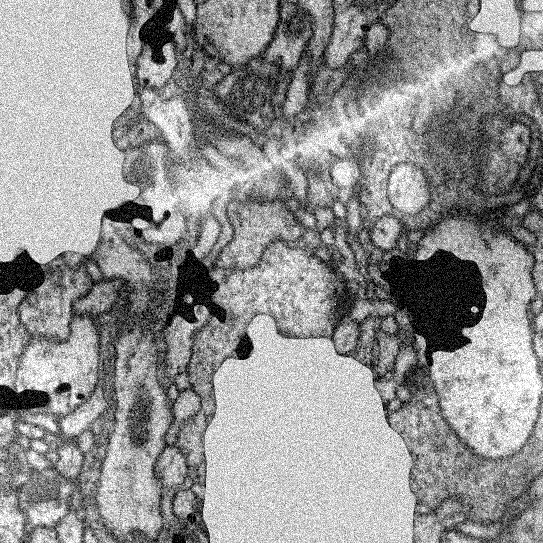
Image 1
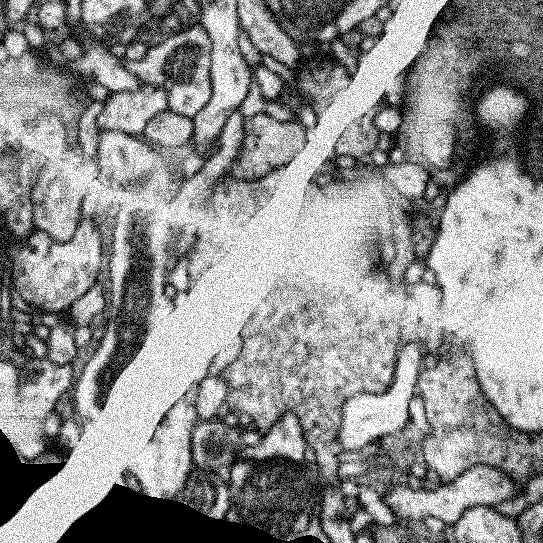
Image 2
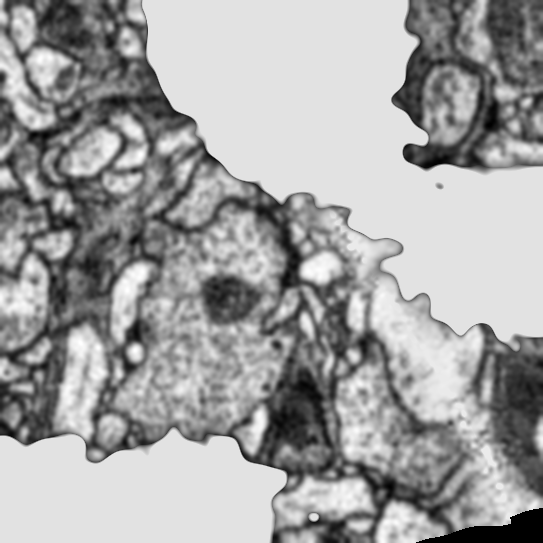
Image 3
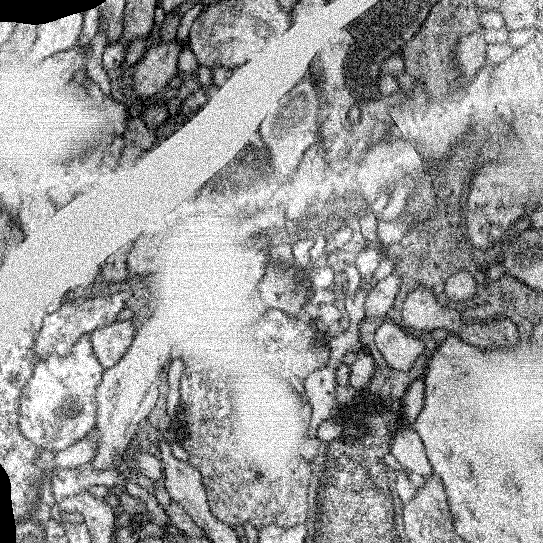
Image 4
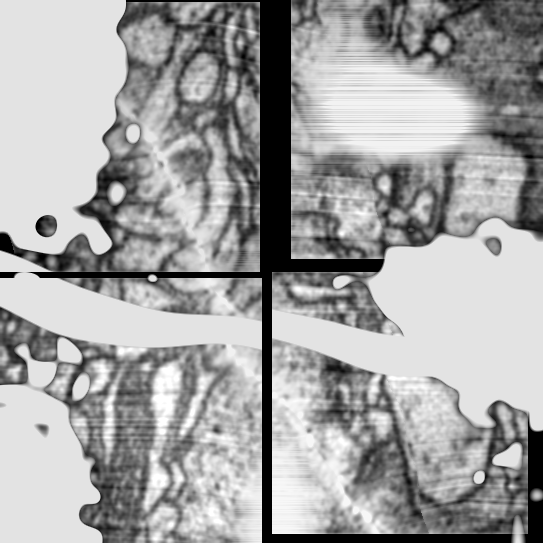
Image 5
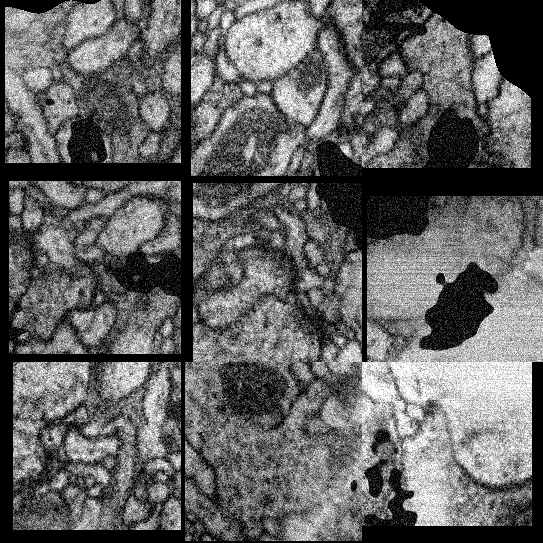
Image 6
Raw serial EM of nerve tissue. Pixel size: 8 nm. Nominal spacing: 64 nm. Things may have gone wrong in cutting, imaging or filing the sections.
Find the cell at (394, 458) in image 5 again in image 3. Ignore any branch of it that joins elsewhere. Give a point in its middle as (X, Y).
(373, 431)

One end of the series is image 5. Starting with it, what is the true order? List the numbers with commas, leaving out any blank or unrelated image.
5, 2, 1, 3, 6, 4

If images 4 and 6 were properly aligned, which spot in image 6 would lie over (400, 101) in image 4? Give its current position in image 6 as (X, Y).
(404, 95)

